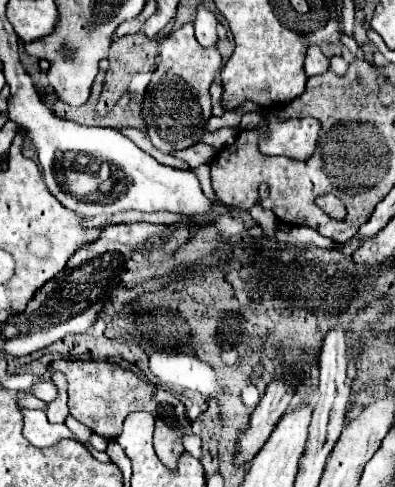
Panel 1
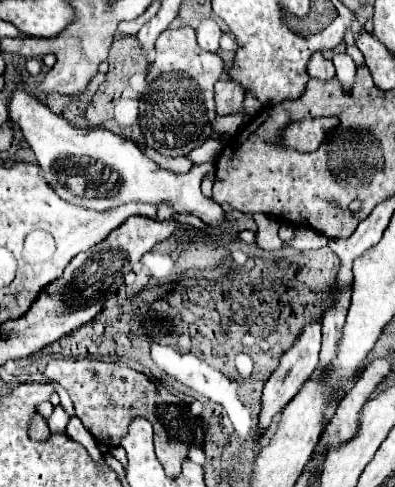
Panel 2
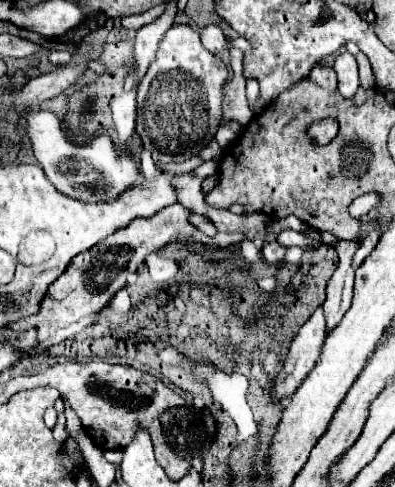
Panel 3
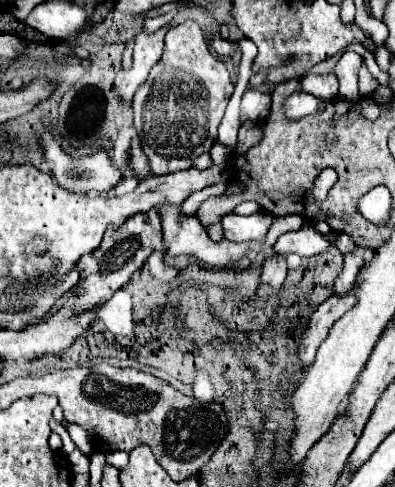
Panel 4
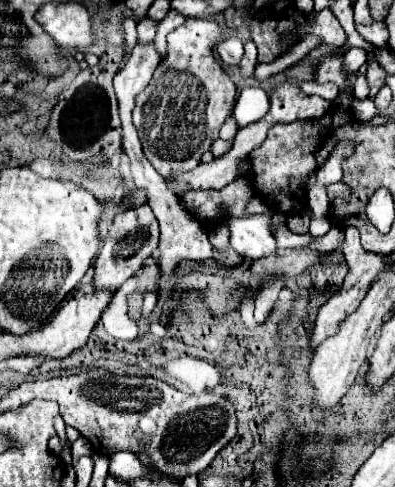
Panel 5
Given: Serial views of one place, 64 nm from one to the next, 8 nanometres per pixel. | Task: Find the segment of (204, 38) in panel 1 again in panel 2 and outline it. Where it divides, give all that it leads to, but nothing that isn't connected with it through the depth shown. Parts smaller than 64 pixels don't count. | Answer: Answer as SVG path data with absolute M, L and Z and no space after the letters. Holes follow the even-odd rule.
M204 18L200 22L200 26L196 28L196 34L198 34L198 44L200 48L208 50L208 52L216 52L220 46L220 36L222 36L222 30L218 28L218 24L212 20L212 18Z

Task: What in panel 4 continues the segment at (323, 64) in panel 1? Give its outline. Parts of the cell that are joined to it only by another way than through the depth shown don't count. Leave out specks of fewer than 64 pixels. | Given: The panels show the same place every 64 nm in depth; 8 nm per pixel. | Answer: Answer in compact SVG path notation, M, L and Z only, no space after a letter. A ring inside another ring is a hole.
M306 74L300 78L300 84L304 92L320 96L322 100L338 98L338 80L332 74Z

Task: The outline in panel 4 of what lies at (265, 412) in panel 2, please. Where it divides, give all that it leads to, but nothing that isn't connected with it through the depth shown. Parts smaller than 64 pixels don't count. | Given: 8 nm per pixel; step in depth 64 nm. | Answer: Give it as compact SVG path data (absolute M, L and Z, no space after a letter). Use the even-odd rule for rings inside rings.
M354 282L354 286L346 294L334 294L334 296L330 296L310 316L308 328L302 334L302 344L300 344L300 350L298 350L304 368L308 368L312 364L318 346L328 336L328 332L334 326L334 322L338 318L342 318L344 312L348 312L350 308L354 308L354 304L356 304L356 290L358 290L358 284Z

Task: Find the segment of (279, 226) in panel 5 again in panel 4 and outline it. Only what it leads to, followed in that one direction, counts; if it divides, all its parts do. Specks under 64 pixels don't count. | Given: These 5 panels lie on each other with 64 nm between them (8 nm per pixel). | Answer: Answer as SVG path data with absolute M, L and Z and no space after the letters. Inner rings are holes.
M304 226L302 230L284 232L273 248L282 254L296 252L300 256L314 256L314 254L326 252L334 244L336 236L338 236L338 232L332 232L332 240L330 240L328 236L314 232L312 226Z

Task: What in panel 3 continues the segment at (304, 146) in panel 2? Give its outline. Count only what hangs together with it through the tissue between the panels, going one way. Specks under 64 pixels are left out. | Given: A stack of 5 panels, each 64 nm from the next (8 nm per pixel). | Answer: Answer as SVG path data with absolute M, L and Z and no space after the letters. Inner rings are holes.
M326 118L312 124L310 136L312 136L312 140L316 144L326 144L326 142L330 142L337 135L338 128L338 121L336 119Z

